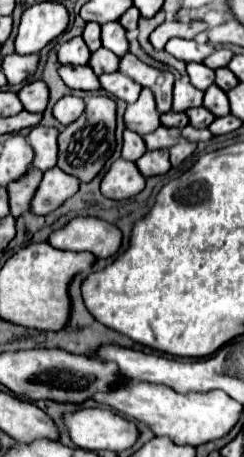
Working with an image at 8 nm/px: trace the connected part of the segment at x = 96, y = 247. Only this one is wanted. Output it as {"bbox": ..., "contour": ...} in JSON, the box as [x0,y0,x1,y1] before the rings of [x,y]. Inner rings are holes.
{"bbox":[49,217,123,259],"contour":[[[77,217],[63,229],[55,231],[49,239],[57,249],[89,251],[99,259],[113,257],[119,251],[121,241],[123,235],[115,225],[95,217]]]}

